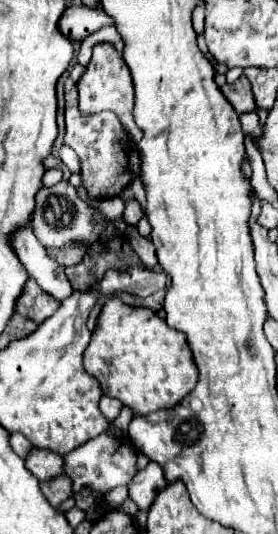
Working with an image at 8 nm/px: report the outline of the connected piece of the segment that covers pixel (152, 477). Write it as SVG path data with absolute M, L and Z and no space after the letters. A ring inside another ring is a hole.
M148 464L144 470L138 470L128 484L128 496L140 510L148 510L160 490L164 490L164 474L156 464Z

